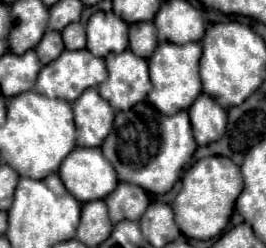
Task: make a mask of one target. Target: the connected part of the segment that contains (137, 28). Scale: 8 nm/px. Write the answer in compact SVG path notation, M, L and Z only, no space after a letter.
M133 23L129 29L129 49L147 59L157 47L157 33L153 23Z

